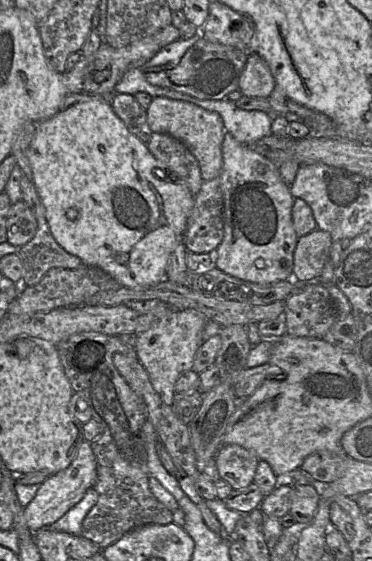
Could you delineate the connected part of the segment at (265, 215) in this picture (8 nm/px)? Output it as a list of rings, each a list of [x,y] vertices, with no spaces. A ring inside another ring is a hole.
[[[227,131],[223,138],[222,154],[222,170],[219,179],[223,195],[224,236],[216,249],[216,268],[240,280],[258,284],[291,279],[294,251],[299,237],[292,220],[294,197],[290,192],[290,186],[282,179],[279,168],[267,157],[238,142]]]

